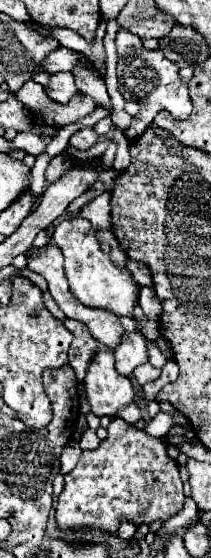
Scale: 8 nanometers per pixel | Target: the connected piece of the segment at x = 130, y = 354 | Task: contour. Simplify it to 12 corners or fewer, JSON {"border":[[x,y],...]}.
{"border":[[139,332],[123,336],[115,350],[115,370],[131,376],[149,360]]}

